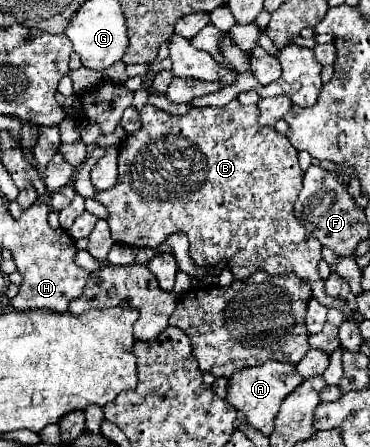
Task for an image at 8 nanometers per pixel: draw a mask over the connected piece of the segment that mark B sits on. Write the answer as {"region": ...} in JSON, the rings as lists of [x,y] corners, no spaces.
{"region":[[[234,99],[224,107],[190,109],[184,115],[168,115],[146,105],[140,111],[140,117],[142,127],[130,133],[120,145],[118,183],[96,195],[96,201],[110,211],[108,225],[114,243],[128,247],[156,247],[172,233],[184,233],[190,241],[190,259],[198,267],[212,267],[226,261],[236,281],[244,281],[256,271],[266,271],[270,275],[296,273],[312,285],[314,299],[328,309],[344,309],[352,321],[348,303],[324,293],[324,283],[318,275],[322,245],[298,223],[292,211],[304,179],[304,171],[298,165],[298,151],[286,135],[258,123],[256,105],[242,105]]]}

